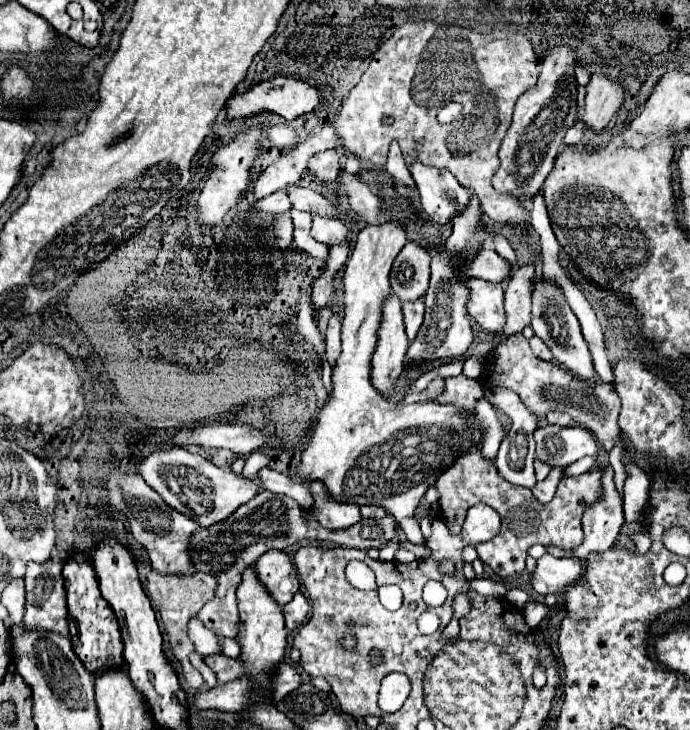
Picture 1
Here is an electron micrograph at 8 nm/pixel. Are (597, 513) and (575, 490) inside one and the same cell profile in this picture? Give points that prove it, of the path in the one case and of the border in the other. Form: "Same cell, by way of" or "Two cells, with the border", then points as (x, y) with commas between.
Two cells, with the border (576, 547), (580, 546), (585, 538), (584, 531), (582, 530), (584, 510), (594, 504), (596, 500), (600, 500), (602, 470), (598, 467)

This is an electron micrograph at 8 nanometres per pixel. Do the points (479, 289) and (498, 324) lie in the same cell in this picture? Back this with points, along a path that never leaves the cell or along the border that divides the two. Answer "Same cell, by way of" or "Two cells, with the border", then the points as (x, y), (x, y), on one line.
Same cell, by way of (495, 321)

